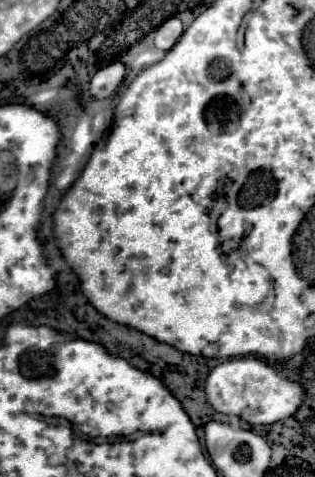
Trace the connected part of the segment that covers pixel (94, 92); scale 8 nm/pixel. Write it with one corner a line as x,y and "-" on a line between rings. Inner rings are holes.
116,61
116,63
106,65
104,69
100,69
90,79
90,95
94,99
108,99
108,97
112,97
118,91
124,75
126,75
126,67
122,63

